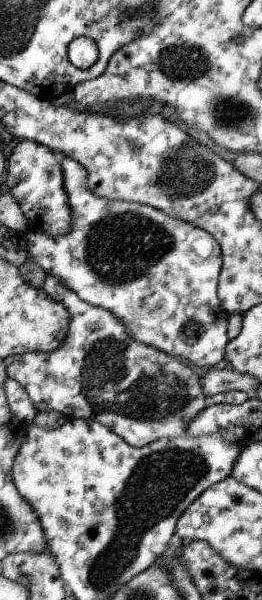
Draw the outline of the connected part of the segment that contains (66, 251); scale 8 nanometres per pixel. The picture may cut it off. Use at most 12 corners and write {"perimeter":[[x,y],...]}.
{"perimeter":[[61,157],[73,228],[29,258],[134,340],[226,356],[219,242],[90,192]]}

